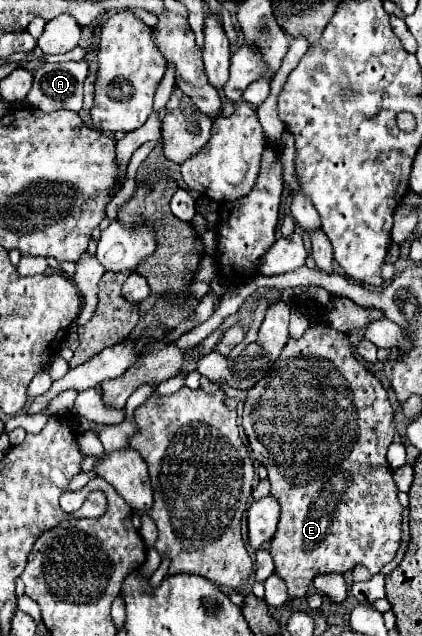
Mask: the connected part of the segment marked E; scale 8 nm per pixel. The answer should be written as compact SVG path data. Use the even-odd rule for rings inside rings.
M308 328L306 334L302 338L288 338L278 362L272 366L272 372L268 372L268 376L264 376L264 380L260 380L254 388L248 390L248 396L244 400L244 414L242 414L242 426L244 432L248 436L250 448L254 452L254 456L268 468L268 480L272 484L270 494L276 496L276 500L282 506L282 514L280 514L280 524L278 530L270 542L270 554L274 558L276 564L276 574L286 582L288 588L288 596L290 600L300 600L306 598L308 586L312 582L312 578L316 574L324 574L324 572L338 572L344 574L348 570L352 570L354 566L362 564L366 566L370 572L380 572L380 568L384 564L388 564L394 556L396 550L400 546L400 524L402 524L402 506L398 504L398 488L392 482L392 468L386 462L386 450L394 438L394 426L392 426L392 406L388 400L386 390L382 388L380 380L372 374L372 370L360 362L358 358L354 358L352 354L352 344L348 338L340 340L340 332L334 328Z

